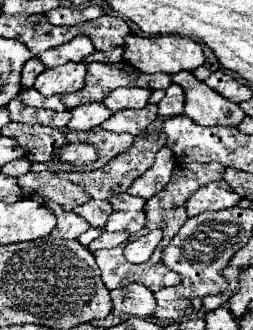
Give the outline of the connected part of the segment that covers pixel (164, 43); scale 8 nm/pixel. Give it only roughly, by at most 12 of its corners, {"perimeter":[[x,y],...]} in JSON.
{"perimeter":[[125,38],[123,60],[145,74],[193,72],[205,62],[191,38]]}

